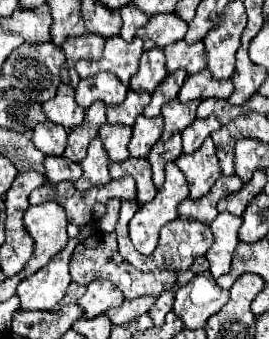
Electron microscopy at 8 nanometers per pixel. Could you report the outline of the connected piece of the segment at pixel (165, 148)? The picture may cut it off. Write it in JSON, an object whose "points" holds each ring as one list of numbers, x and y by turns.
{"points":[[174,133,168,141,158,141,150,155,148,155,148,161,152,165,152,181,156,187,162,187,164,183,164,165,168,161,176,161,178,155,182,153,182,137,180,133]]}

